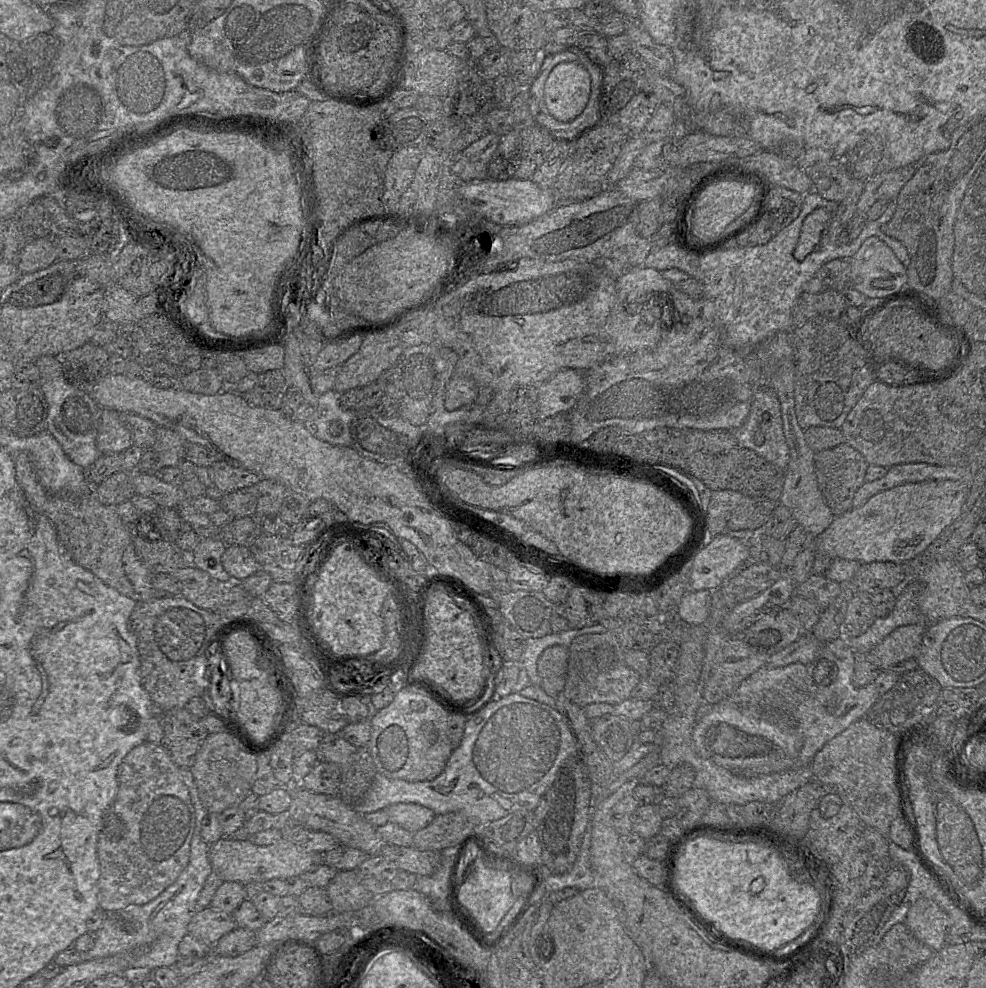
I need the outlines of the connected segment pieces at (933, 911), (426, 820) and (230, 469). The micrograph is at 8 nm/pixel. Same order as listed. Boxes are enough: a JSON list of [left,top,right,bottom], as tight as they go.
[[904,900,948,951],[382,803,436,833],[211,460,263,494]]

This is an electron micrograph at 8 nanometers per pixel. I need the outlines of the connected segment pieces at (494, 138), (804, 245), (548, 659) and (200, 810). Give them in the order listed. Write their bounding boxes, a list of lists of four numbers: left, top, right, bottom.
[[453,132,501,182],[795,208,831,259],[537,645,569,697],[80,769,213,970]]

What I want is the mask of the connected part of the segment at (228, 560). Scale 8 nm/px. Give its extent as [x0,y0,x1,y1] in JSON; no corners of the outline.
[222,545,261,582]

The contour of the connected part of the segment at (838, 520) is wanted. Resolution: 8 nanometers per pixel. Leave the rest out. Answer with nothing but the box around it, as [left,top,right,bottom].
[814,480,969,564]

